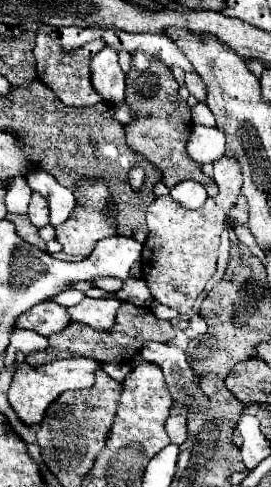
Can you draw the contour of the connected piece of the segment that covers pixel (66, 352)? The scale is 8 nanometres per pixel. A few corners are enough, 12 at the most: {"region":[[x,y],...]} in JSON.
{"region":[[121,302],[117,328],[71,322],[31,366],[89,356],[129,364],[143,342],[175,338],[171,322]]}

